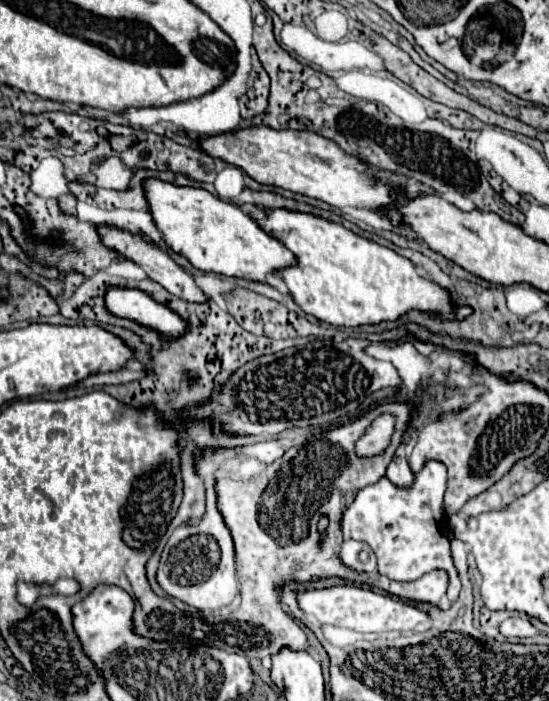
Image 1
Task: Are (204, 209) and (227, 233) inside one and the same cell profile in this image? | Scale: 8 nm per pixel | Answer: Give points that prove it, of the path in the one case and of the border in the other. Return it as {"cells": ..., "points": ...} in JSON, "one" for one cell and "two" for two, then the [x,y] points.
{"cells":"one","points":[[210,227]]}

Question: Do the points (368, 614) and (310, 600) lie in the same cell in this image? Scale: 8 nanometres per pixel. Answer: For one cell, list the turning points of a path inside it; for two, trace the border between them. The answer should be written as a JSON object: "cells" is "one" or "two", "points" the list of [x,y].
{"cells":"one","points":[[340,603]]}

